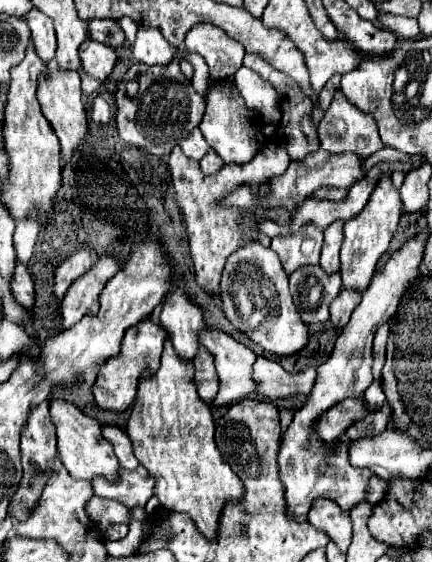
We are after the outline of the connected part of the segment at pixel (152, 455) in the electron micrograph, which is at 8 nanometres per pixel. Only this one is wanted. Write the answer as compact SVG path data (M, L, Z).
M169 338L163 346L159 370L145 370L141 374L127 434L137 460L155 476L153 492L161 500L161 506L171 512L189 514L197 528L207 538L213 538L223 504L243 496L243 482L217 450L211 406L197 396L193 364L179 360Z

